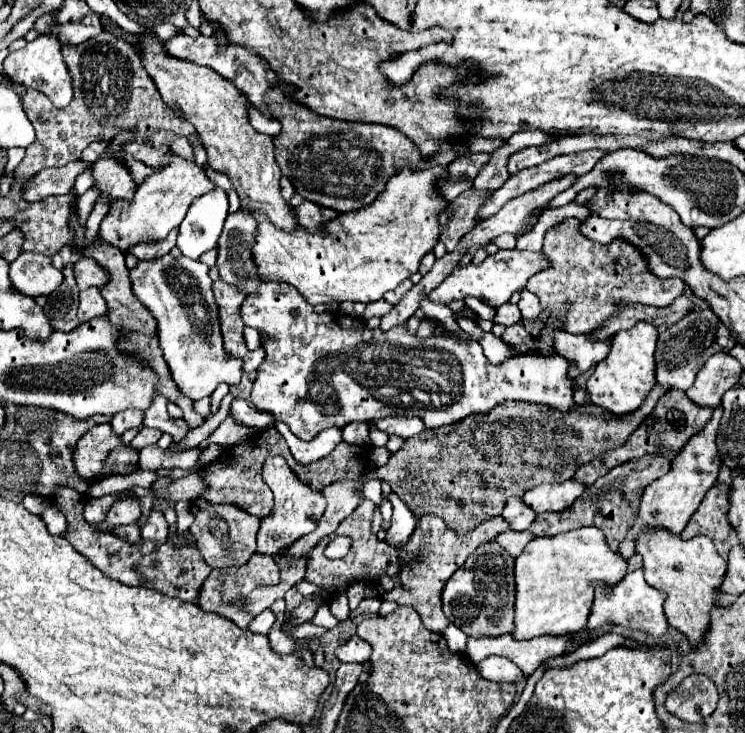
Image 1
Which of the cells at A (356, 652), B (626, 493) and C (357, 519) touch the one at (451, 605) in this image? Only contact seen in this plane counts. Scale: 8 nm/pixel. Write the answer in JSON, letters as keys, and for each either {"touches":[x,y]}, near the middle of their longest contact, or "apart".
{"A":"apart","B":{"touches":[504,548]},"C":{"touches":[452,574]}}

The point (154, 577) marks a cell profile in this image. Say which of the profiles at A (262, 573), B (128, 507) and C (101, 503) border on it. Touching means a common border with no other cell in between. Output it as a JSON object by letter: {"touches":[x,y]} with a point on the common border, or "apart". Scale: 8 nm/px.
{"A":{"touches":[201,586]},"B":{"touches":[99,529]},"C":{"touches":[83,513]}}

